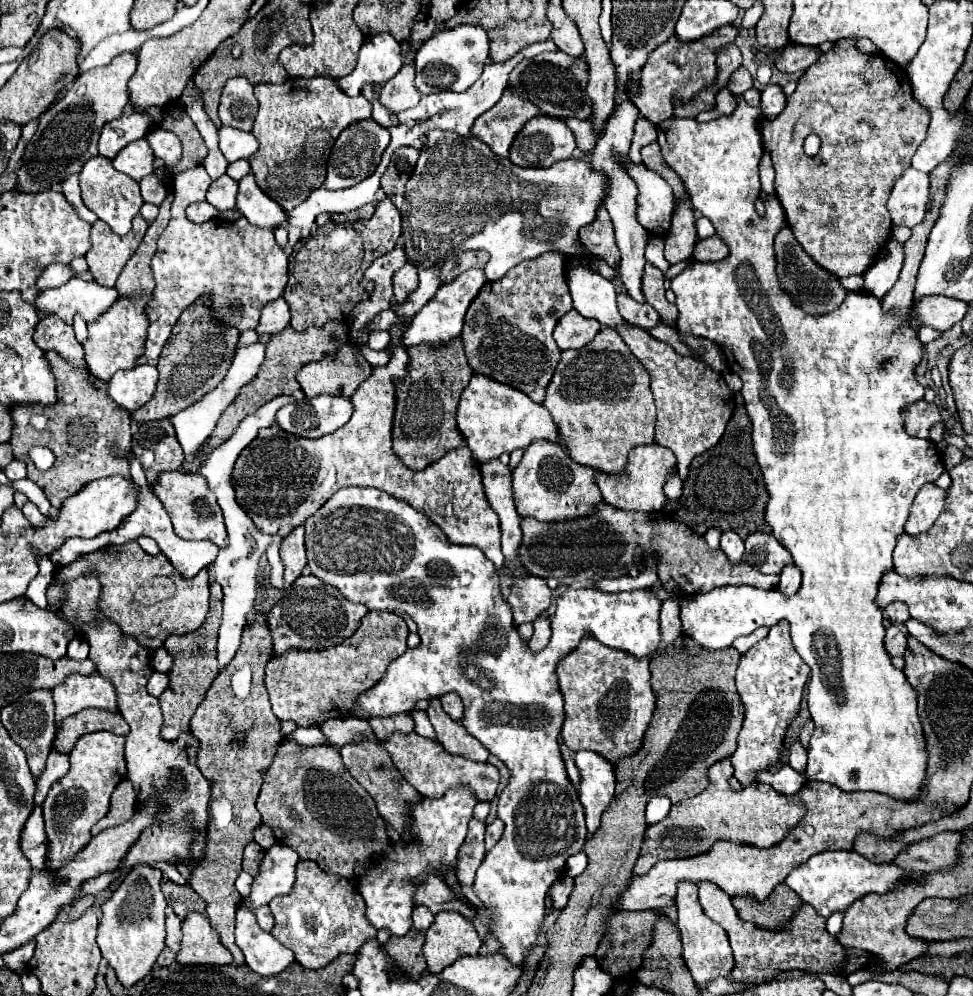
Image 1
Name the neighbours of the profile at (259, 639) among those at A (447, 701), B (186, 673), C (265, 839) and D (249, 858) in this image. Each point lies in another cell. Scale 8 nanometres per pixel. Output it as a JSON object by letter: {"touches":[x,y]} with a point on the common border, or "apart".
{"A":"apart","B":{"touches":[203,699]},"C":{"touches":[254,831]},"D":{"touches":[243,854]}}

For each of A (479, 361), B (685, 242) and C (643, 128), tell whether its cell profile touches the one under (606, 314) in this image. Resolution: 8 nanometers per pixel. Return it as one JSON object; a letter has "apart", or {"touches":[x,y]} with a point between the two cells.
{"A":{"touches":[568,286]},"B":"apart","C":"apart"}

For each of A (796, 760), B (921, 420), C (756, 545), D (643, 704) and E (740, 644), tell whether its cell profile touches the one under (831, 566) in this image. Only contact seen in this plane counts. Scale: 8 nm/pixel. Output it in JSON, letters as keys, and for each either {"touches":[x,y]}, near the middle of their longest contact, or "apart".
{"A":{"touches":[806,760]},"B":{"touches":[902,421]},"C":{"touches":[783,546]},"D":{"touches":[679,616]},"E":{"touches":[748,634]}}

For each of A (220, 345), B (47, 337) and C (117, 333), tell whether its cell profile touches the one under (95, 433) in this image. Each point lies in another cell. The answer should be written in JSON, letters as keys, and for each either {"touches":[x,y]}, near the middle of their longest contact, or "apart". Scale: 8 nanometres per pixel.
{"A":{"touches":[131,418]},"B":{"touches":[65,361]},"C":{"touches":[96,376]}}

